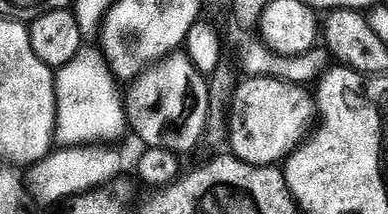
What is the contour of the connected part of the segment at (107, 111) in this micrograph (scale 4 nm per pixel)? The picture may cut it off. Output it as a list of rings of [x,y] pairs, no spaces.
[[[82,49],[72,61],[57,71],[54,79],[58,106],[54,117],[54,140],[59,147],[102,144],[107,140],[118,140],[114,138],[127,133],[124,98],[121,93],[118,95],[119,83],[111,74],[103,55],[94,50]]]

